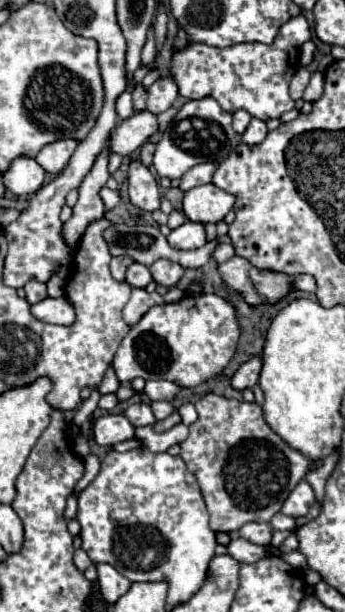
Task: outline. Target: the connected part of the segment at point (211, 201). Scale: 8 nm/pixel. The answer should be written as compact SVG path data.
M213 183L193 187L183 197L183 211L189 221L197 223L219 223L233 207L235 195L215 187Z

